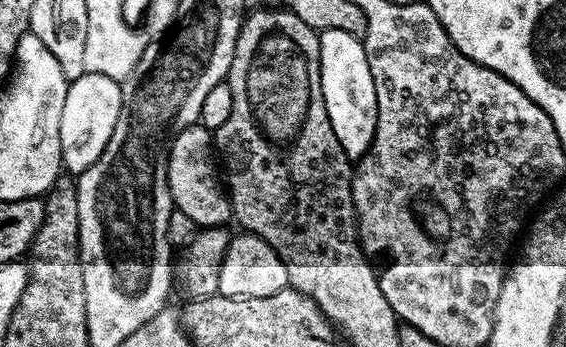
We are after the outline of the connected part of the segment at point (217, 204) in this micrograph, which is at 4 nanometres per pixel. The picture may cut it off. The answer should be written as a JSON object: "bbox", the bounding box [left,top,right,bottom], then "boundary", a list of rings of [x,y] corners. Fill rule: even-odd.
{"bbox":[167,124,232,228],"boundary":[[[201,124],[180,129],[170,140],[167,149],[168,185],[172,193],[174,208],[181,212],[198,228],[224,226],[232,218],[232,201],[228,192],[219,187],[218,177],[212,173],[215,161],[215,139],[212,130]]]}

